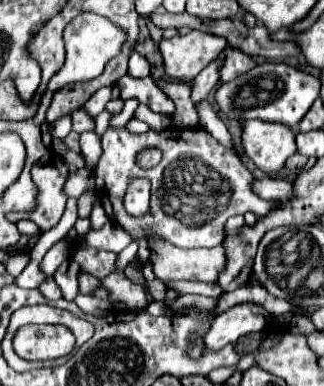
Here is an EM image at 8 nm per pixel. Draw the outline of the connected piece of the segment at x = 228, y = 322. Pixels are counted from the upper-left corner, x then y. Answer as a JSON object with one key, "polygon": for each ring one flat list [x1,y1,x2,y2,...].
{"polygon":[[238,304,214,318,214,324,204,334,208,350,220,350,226,344,238,342,240,336,258,332,270,320,270,314,258,304]]}

